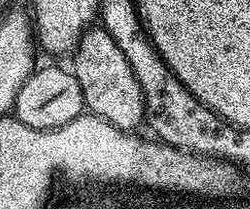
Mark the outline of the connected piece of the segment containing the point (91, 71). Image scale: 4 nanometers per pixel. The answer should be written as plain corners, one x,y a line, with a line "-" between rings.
101,26
89,28
75,46
73,58
72,69
80,83
81,92
84,93
86,110
108,120
121,130
132,132
139,129
145,119
143,93
140,92
139,81
136,80
127,57
117,47
112,36

